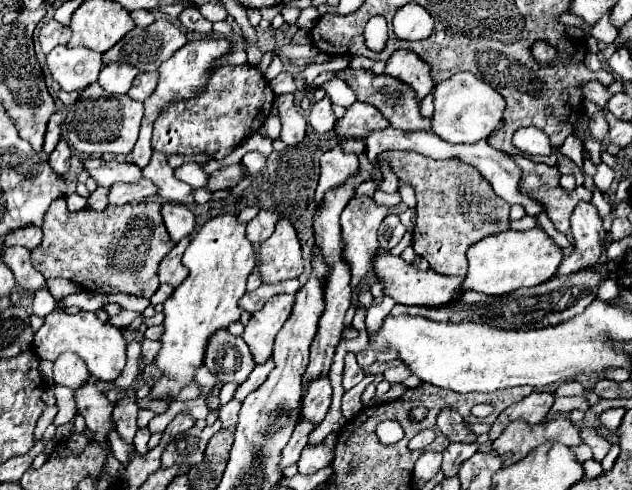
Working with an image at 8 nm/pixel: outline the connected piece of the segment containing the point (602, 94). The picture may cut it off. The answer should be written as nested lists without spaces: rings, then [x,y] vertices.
[[[588,81],[586,87],[582,87],[582,93],[584,93],[584,97],[586,97],[588,101],[600,105],[604,111],[608,109],[608,107],[606,107],[606,101],[612,97],[612,93],[608,93],[608,89],[606,89],[604,85],[600,85],[600,83],[596,83],[596,81]]]

